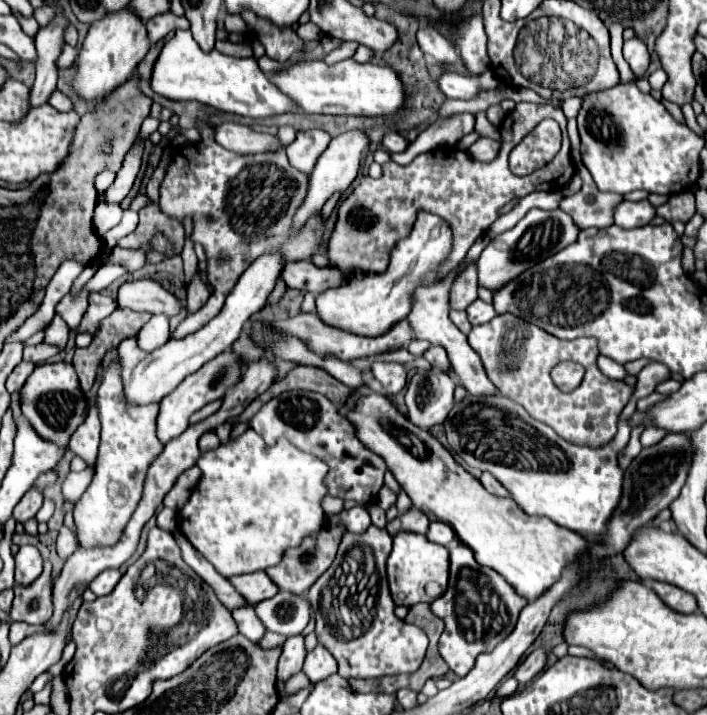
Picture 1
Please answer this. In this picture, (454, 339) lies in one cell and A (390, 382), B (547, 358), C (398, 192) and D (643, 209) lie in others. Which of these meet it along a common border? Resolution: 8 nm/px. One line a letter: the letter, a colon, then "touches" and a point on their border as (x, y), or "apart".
A: apart
B: touches (481, 363)
C: touches (450, 272)
D: apart

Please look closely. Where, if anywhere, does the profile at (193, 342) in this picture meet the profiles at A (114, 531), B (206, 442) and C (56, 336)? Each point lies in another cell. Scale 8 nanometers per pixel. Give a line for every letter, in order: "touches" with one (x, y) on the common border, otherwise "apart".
A: touches (124, 393)
B: apart
C: apart

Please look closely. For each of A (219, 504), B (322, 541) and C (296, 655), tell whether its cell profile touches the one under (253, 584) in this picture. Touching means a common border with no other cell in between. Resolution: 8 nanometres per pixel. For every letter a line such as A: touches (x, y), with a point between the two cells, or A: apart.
A: touches (247, 573)
B: touches (272, 580)
C: apart

